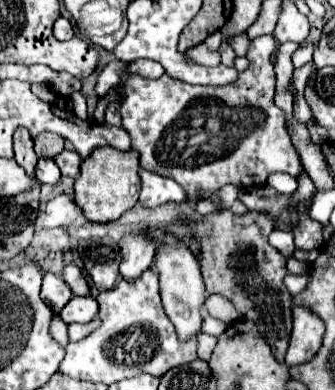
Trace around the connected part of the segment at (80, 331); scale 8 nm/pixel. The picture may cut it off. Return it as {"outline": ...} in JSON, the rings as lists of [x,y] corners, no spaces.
{"outline":[[[93,319],[93,321],[87,323],[87,325],[79,325],[79,323],[69,325],[69,339],[71,339],[71,341],[81,341],[83,337],[91,335],[99,325],[101,325],[99,319]]]}

